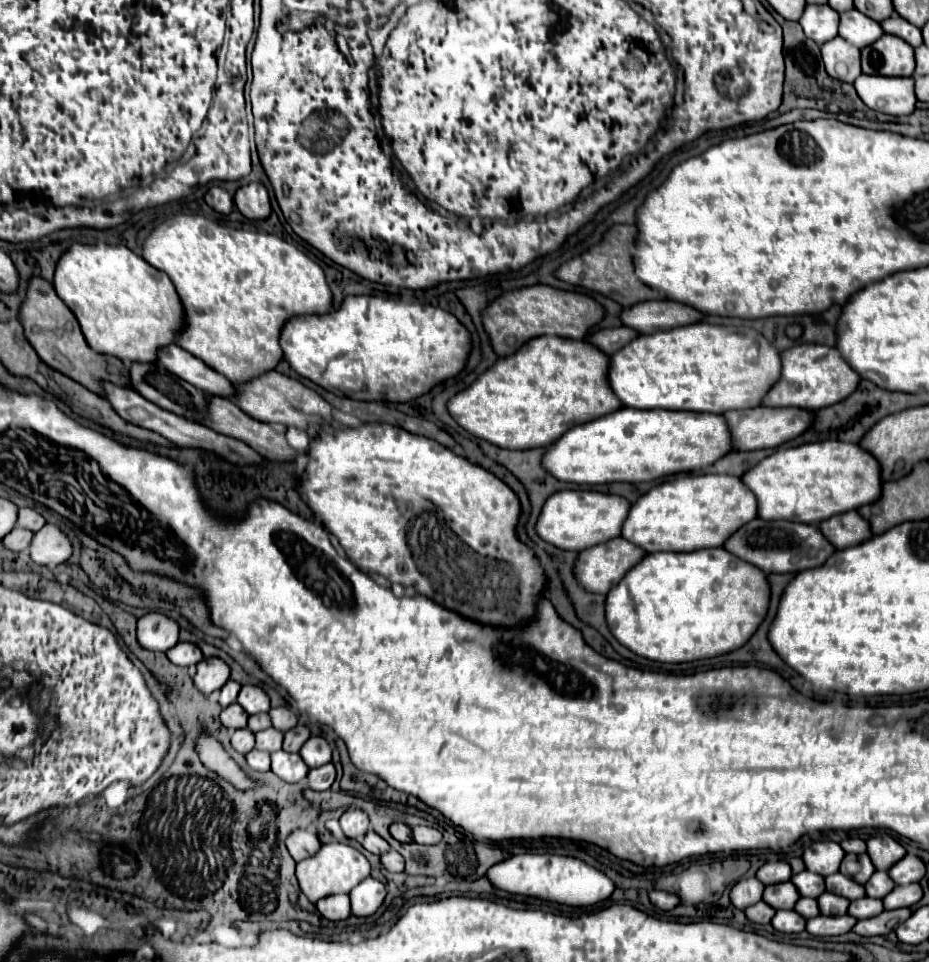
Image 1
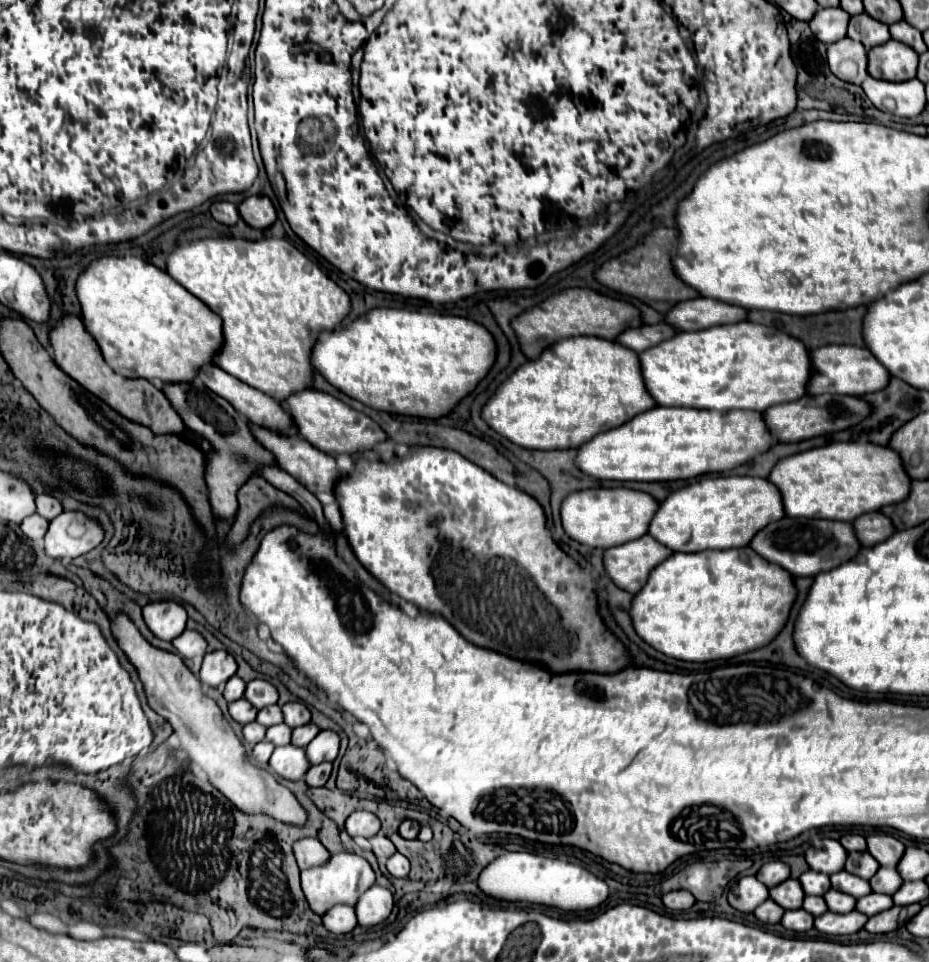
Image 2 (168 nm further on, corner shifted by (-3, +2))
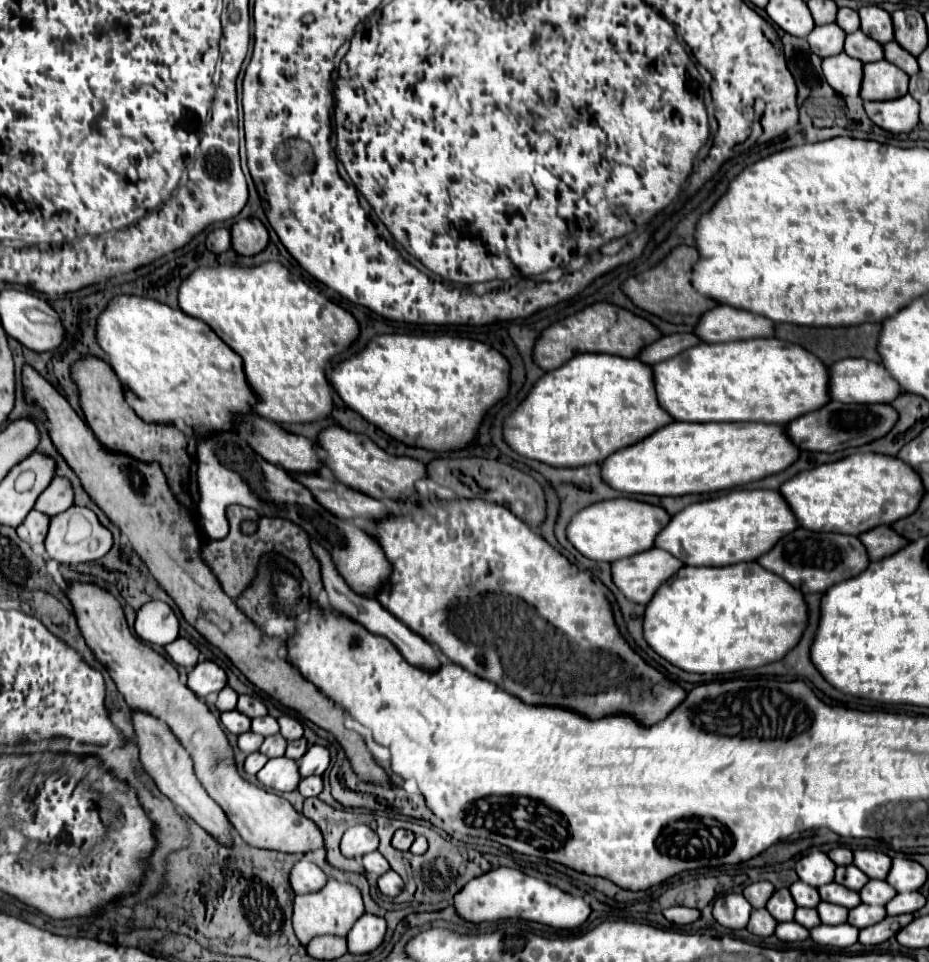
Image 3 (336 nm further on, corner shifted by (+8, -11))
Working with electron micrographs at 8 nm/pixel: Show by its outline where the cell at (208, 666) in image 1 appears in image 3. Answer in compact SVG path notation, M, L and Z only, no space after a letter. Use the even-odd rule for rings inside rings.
M201 661L201 663L197 663L195 669L189 673L189 679L187 679L187 687L197 697L205 697L209 693L217 693L225 685L227 685L227 675L213 661Z

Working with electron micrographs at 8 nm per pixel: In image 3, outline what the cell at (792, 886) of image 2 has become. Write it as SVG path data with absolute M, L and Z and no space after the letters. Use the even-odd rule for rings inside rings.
M789 889L775 891L765 907L773 915L775 921L793 921L793 913L797 909L797 905L795 905Z

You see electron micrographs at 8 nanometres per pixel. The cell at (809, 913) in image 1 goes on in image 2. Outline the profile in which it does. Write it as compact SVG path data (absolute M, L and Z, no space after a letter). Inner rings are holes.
M806 896L802 908L806 912L810 912L812 916L822 916L824 912L828 912L828 906L826 906L826 902L824 902L822 896Z

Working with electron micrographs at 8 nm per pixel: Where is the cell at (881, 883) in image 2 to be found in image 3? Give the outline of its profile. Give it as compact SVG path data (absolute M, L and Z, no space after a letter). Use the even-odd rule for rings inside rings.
M869 881L861 891L859 897L863 903L867 905L887 905L887 901L891 901L891 897L895 897L897 891L887 885L887 881Z

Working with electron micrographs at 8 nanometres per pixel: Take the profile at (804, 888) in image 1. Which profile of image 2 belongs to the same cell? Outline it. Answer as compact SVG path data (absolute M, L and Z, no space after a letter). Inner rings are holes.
M814 870L804 872L800 876L800 884L802 884L806 894L822 896L826 890L830 890L830 878L826 874L820 874L820 872L814 872Z

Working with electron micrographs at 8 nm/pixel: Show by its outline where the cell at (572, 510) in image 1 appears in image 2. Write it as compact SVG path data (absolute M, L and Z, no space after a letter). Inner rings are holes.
M594 488L570 494L562 502L562 526L566 534L592 548L610 548L646 534L646 524L658 508L656 498L630 488Z

